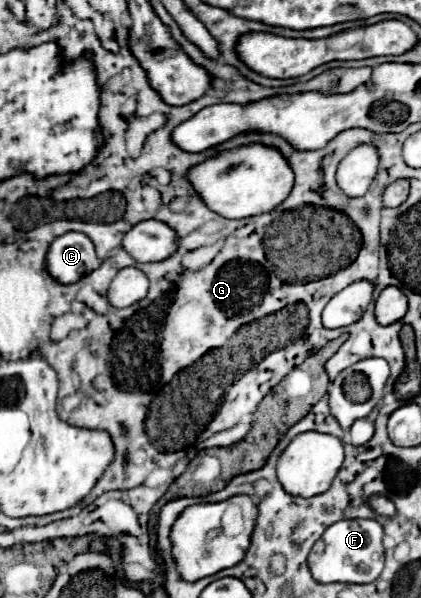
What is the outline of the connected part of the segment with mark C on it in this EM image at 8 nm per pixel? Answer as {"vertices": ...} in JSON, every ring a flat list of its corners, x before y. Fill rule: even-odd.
{"vertices":[[67,232,55,238,47,252,47,270,63,284,77,282,99,268,99,264,95,246,83,232]]}

